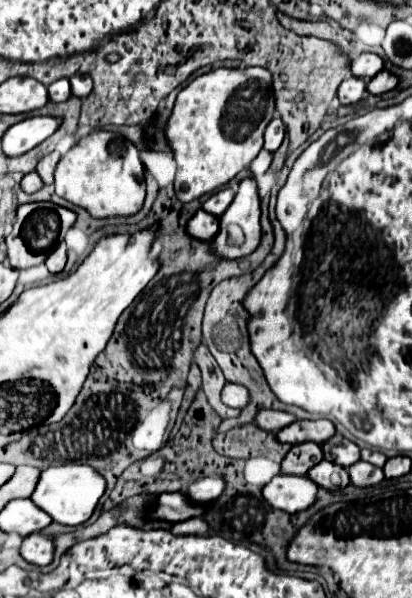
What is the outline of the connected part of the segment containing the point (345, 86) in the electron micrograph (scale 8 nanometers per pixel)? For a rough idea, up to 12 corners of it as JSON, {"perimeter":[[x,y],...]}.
{"perimeter":[[349,76],[339,86],[339,102],[355,104],[365,94],[365,82]]}

